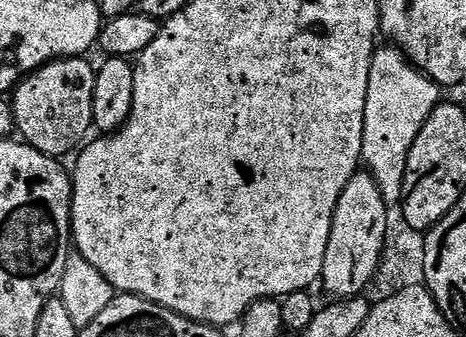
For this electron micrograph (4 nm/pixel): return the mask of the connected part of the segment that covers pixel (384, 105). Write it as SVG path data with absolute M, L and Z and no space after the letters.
M381 45L374 50L371 61L361 157L364 166L375 177L383 201L397 205L401 202L411 145L415 145L415 137L419 137L419 129L423 129L427 117L431 117L438 103L442 102L443 91L413 66L400 49L393 45L385 46L389 47Z

